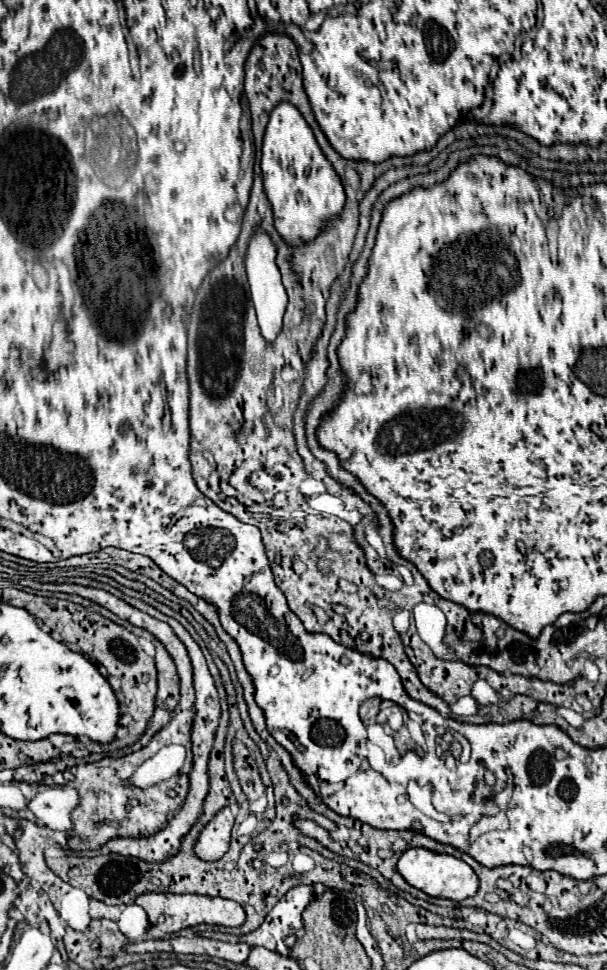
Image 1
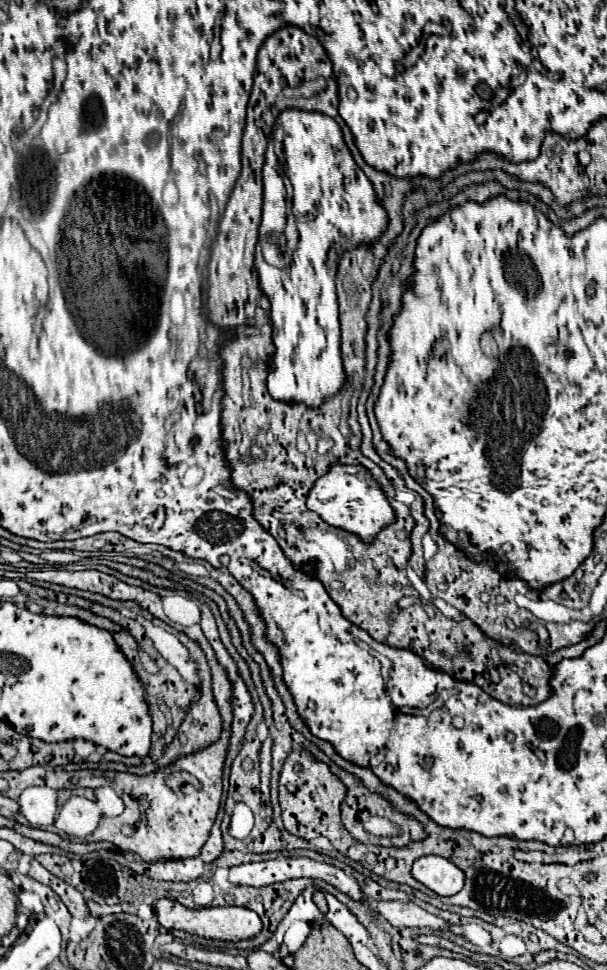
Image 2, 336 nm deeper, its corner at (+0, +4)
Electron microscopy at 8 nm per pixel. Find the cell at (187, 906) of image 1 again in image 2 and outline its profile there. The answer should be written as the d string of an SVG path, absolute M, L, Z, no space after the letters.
M160 898L154 904L158 922L164 928L174 928L174 930L184 930L202 938L216 938L216 940L246 940L254 938L262 928L260 928L260 918L256 912L250 908L238 908L238 906L222 906L222 908L186 908L176 900L170 898Z

